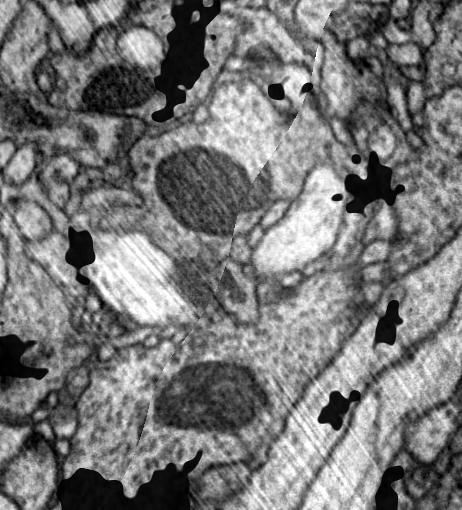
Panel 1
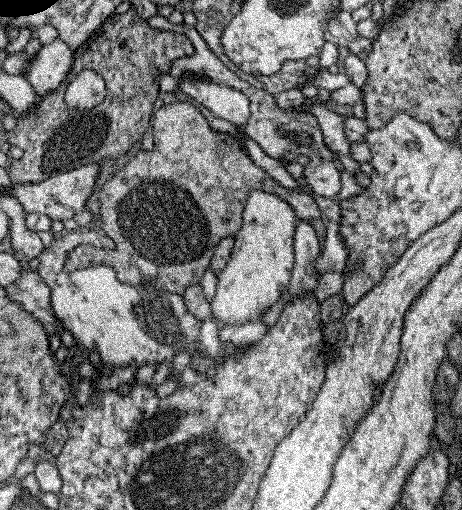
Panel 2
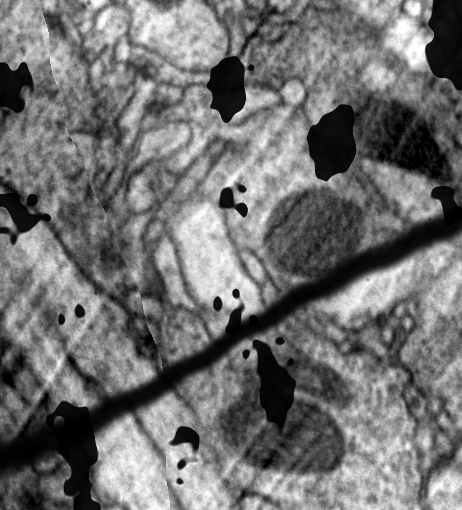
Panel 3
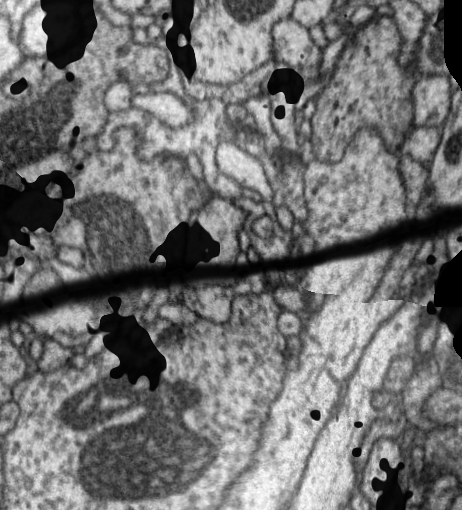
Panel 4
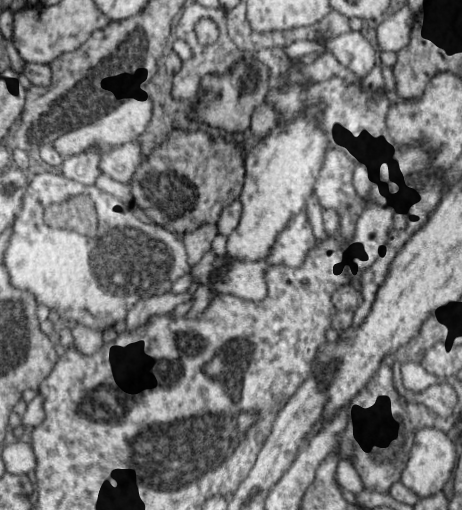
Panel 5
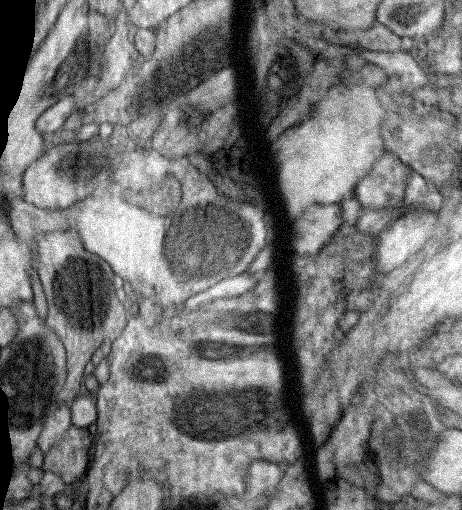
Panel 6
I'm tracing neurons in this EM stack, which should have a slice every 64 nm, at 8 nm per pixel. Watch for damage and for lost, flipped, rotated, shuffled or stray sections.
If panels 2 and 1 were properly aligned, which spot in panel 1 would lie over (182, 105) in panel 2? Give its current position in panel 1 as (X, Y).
(245, 85)

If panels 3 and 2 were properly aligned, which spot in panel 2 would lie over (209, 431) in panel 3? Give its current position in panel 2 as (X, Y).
(262, 470)

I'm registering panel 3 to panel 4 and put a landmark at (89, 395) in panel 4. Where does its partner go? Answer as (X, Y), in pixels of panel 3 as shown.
(333, 378)

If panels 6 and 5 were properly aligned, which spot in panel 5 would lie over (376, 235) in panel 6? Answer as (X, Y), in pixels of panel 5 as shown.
(345, 235)

